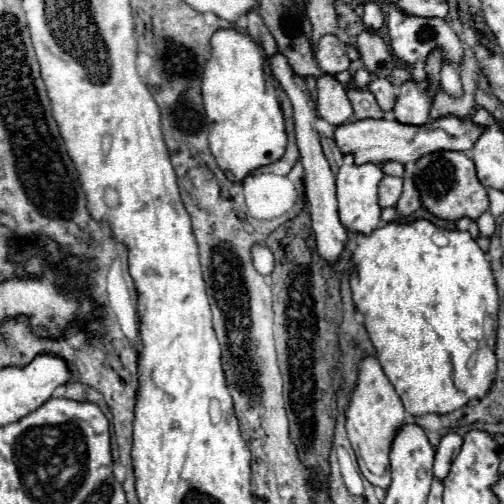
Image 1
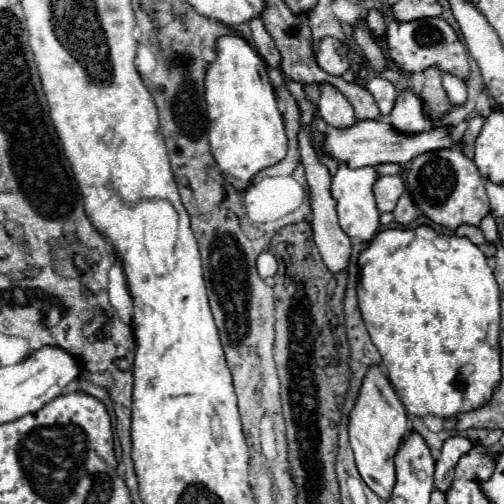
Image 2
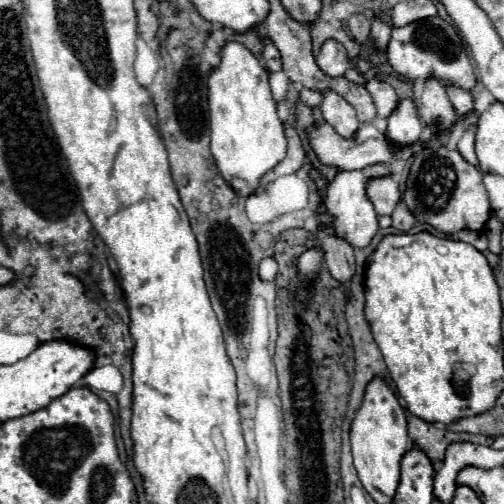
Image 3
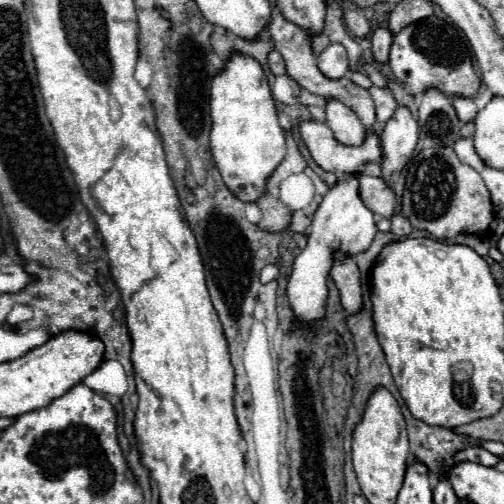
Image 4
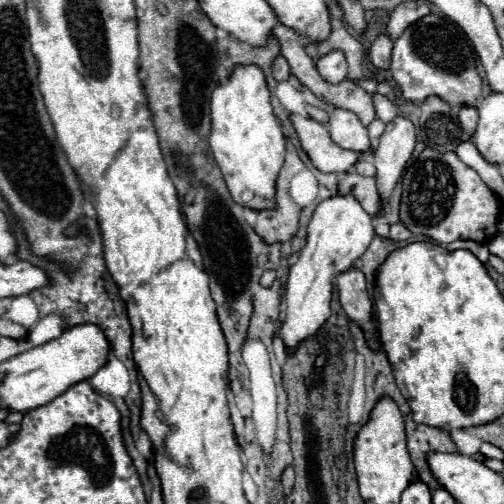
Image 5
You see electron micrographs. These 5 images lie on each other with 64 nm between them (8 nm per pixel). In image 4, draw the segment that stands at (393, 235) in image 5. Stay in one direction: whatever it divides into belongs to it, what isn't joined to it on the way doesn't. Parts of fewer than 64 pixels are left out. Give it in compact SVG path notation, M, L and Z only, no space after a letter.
M398 214L398 216L392 218L392 230L390 232L394 236L398 236L398 238L406 238L406 236L410 236L412 226L410 226L410 222L402 214Z

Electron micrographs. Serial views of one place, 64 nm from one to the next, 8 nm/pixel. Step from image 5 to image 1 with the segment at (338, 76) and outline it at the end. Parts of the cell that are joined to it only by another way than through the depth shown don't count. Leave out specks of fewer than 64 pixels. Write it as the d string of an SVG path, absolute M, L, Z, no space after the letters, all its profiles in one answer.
M332 34L320 38L316 46L316 60L318 60L318 66L332 76L348 70L350 66L350 60L346 56L346 44Z

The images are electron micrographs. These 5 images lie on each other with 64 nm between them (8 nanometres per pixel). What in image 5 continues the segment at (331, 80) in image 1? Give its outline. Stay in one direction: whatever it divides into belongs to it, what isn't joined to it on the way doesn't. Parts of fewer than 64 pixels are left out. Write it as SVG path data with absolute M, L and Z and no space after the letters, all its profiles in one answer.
M334 108L332 114L330 114L328 132L330 132L332 140L344 150L354 150L354 152L372 150L368 130L366 130L366 126L360 124L360 120L354 112Z

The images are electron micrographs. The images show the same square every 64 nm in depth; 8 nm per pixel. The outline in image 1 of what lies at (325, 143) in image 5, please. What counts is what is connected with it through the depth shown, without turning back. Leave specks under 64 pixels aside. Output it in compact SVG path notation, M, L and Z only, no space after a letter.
M456 116L438 118L424 126L406 126L396 120L354 120L342 126L336 126L334 130L334 142L342 154L352 154L356 164L382 164L396 160L400 164L416 162L420 156L426 156L428 152L440 152L440 150L470 150L474 142L478 140L478 134L484 132L484 128L472 124L472 120L460 120Z

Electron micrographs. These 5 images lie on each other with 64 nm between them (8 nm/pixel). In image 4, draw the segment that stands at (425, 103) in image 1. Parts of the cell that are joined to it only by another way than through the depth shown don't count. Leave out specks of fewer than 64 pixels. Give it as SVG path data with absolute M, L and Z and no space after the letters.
M398 108L394 116L386 122L384 132L380 136L382 158L378 164L382 170L382 180L394 184L398 172L412 156L416 142L418 142L418 122L412 118L408 108Z

